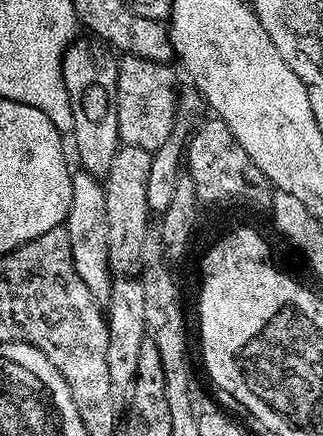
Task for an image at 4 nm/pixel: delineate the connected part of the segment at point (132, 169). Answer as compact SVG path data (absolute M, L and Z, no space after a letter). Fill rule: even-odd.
M123 145L114 154L114 163L110 165L108 175L102 183L106 194L106 247L110 253L110 268L113 273L139 277L144 265L144 247L150 239L147 204L147 182L153 153L138 146Z

